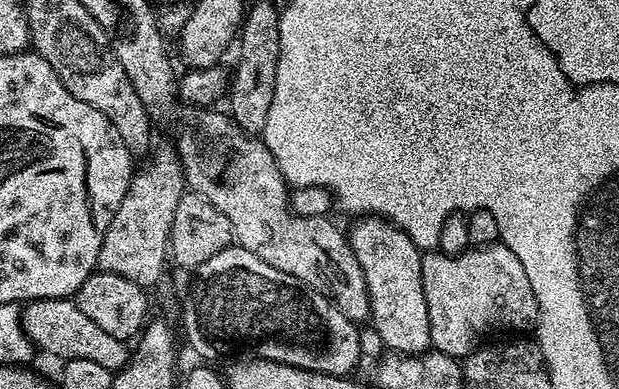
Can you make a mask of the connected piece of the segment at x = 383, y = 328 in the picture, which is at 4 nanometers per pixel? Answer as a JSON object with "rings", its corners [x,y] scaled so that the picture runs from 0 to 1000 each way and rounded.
{"rings":[[[604,550],[575,563],[564,614],[582,676],[599,789],[596,833],[606,841],[616,882],[638,910],[675,915],[696,895],[693,802],[680,735],[685,650],[630,566]]]}

